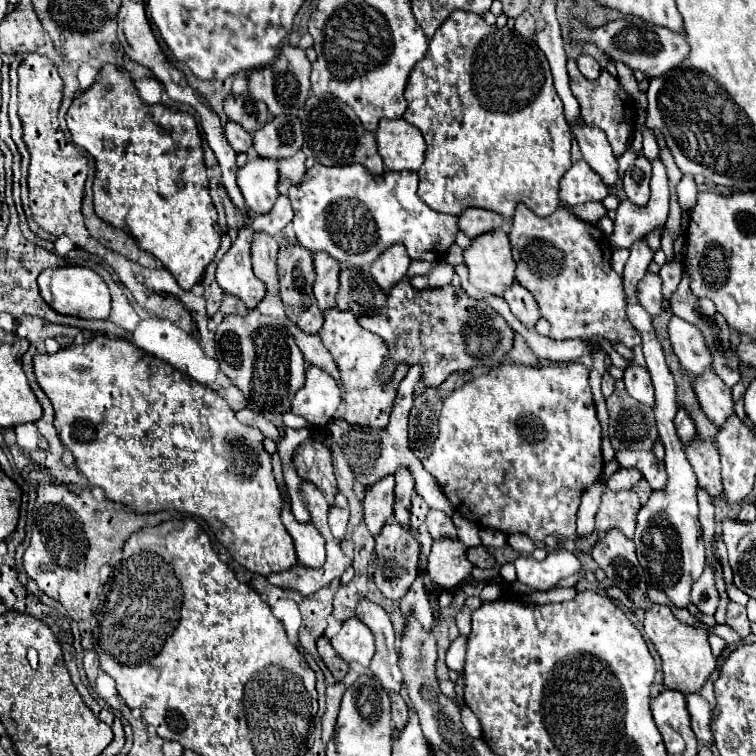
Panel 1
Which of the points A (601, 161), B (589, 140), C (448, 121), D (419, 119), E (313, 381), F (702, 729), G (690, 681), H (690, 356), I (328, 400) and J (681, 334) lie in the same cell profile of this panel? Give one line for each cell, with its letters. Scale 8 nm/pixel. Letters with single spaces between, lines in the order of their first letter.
A B
C D
E I
F
G
H J

